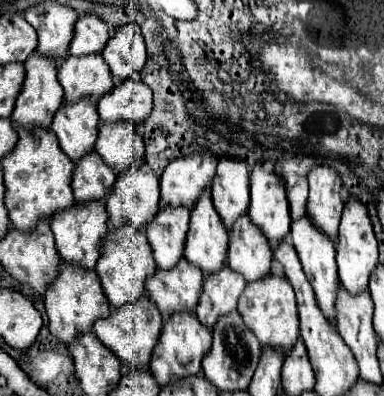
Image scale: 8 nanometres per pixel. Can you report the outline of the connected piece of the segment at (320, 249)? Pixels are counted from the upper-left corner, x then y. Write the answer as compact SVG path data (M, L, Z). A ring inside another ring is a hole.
M302 215L300 219L296 219L292 223L292 231L290 231L290 243L296 247L296 253L304 265L304 273L310 281L310 285L314 287L316 293L316 301L322 309L322 313L334 323L336 321L336 287L338 287L338 269L336 269L336 243L334 241L326 241L326 237L322 237L322 233L318 233L318 229L314 229L314 225L310 225L310 217Z

